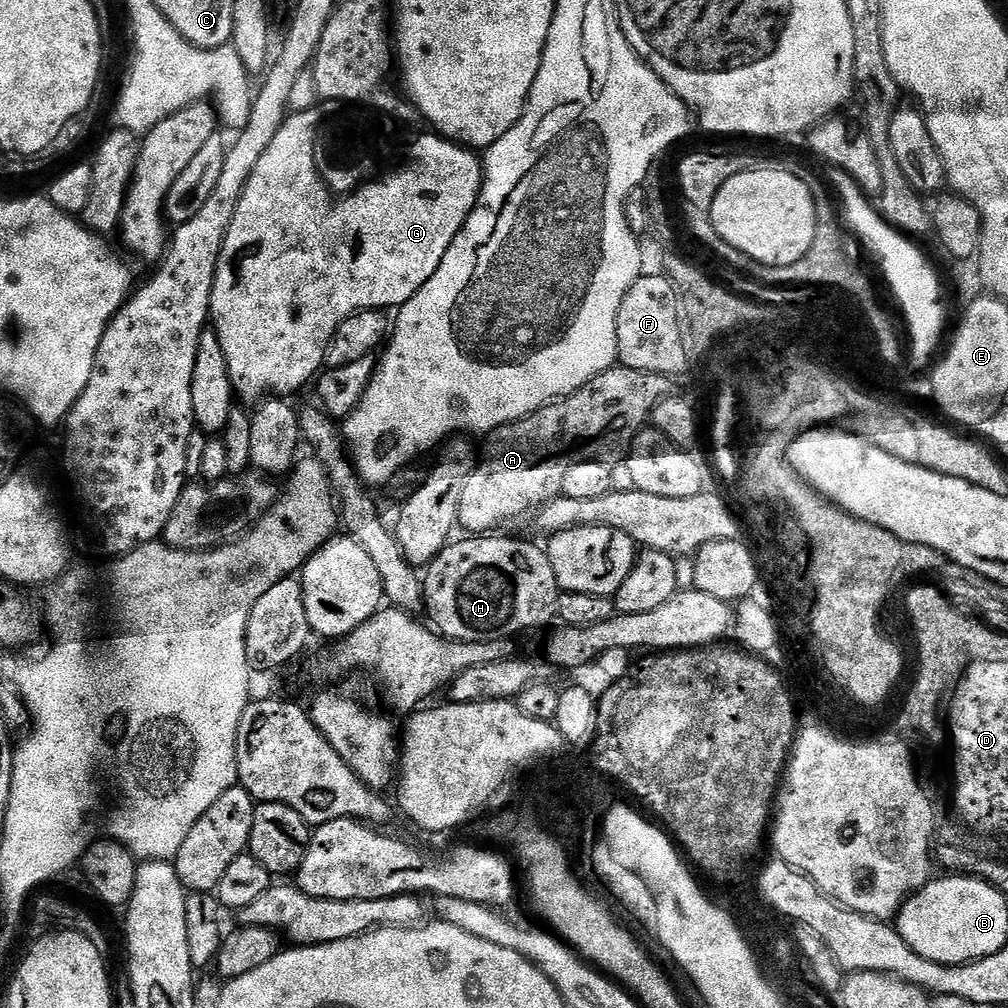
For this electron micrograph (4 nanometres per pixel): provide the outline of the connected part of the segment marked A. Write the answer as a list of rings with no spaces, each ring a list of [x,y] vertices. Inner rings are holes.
[[[613,366],[608,368],[602,374],[598,374],[586,386],[582,386],[576,392],[571,392],[559,400],[554,400],[550,404],[544,405],[536,412],[532,412],[529,416],[524,416],[521,420],[515,420],[513,424],[504,424],[501,428],[496,429],[491,433],[488,444],[488,449],[483,449],[482,459],[473,467],[471,474],[466,478],[466,486],[462,494],[462,502],[460,503],[460,522],[459,527],[465,528],[465,533],[468,534],[492,534],[500,528],[503,524],[508,524],[511,520],[516,520],[519,516],[524,516],[535,513],[537,510],[544,507],[557,496],[562,493],[562,481],[566,478],[567,472],[570,471],[570,466],[574,466],[578,462],[586,462],[587,460],[602,460],[605,462],[615,461],[617,458],[623,457],[628,451],[628,447],[634,442],[634,438],[642,429],[649,423],[654,406],[659,400],[666,396],[673,395],[674,388],[672,388],[673,381],[662,374],[650,374],[649,372],[639,372],[633,368],[625,368],[623,366]]]

